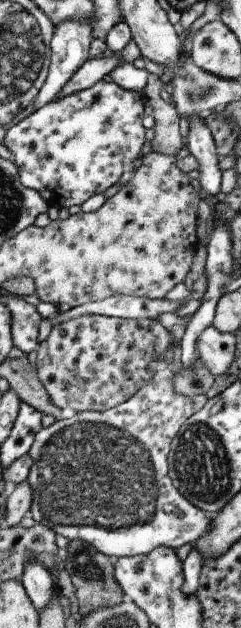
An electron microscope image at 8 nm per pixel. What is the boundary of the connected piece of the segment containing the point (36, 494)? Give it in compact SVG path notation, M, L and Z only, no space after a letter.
M170 367L163 371L157 371L144 387L141 387L134 395L130 396L130 399L104 411L77 411L74 416L55 420L49 427L40 428L40 431L36 432L34 441L27 453L33 462L26 479L32 490L32 503L28 511L28 516L31 516L36 524L51 529L55 534L63 535L68 541L73 539L85 541L93 545L96 551L107 555L111 560L120 556L146 555L158 546L176 549L184 545L184 543L196 543L198 538L209 533L210 528L213 526L213 519L204 516L204 512L200 508L192 505L174 489L169 476L167 463L167 455L170 451L169 445L175 433L178 433L178 428L185 422L185 419L188 419L204 407L207 397L204 394L186 397L176 393L171 384L172 374Z

